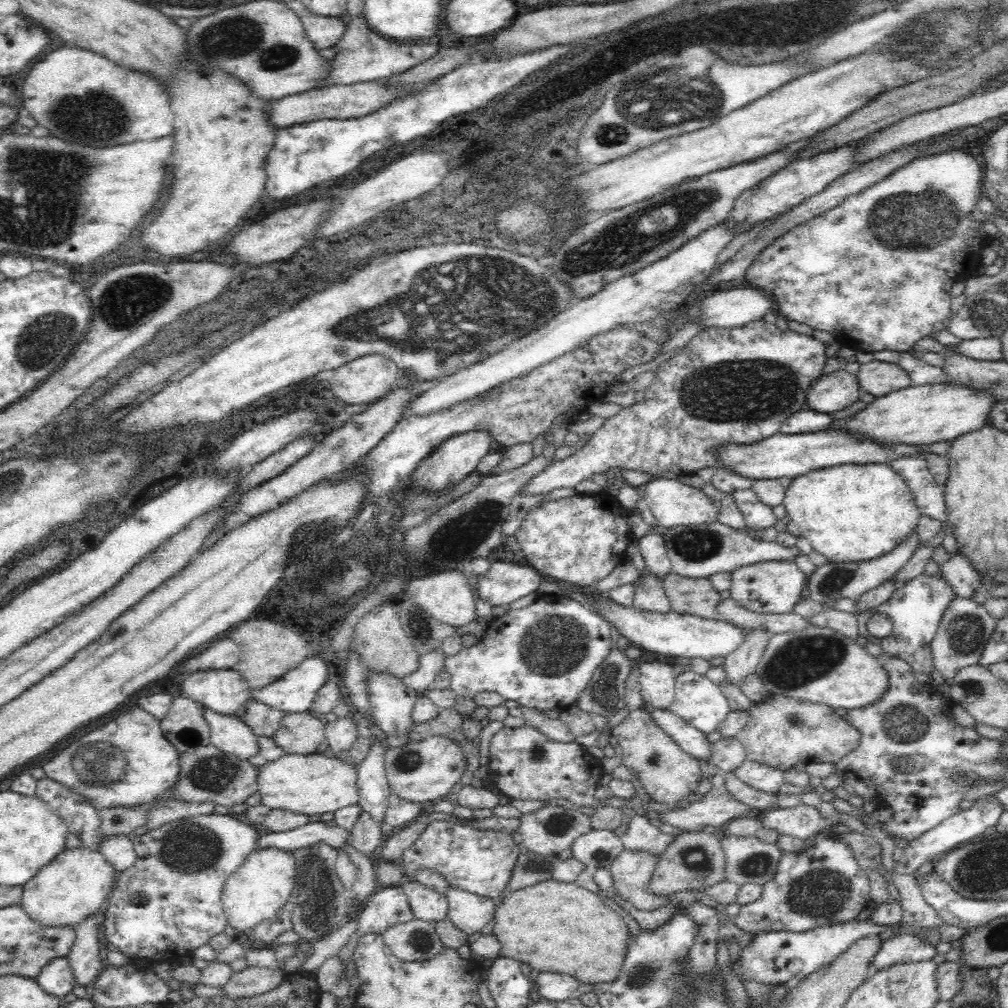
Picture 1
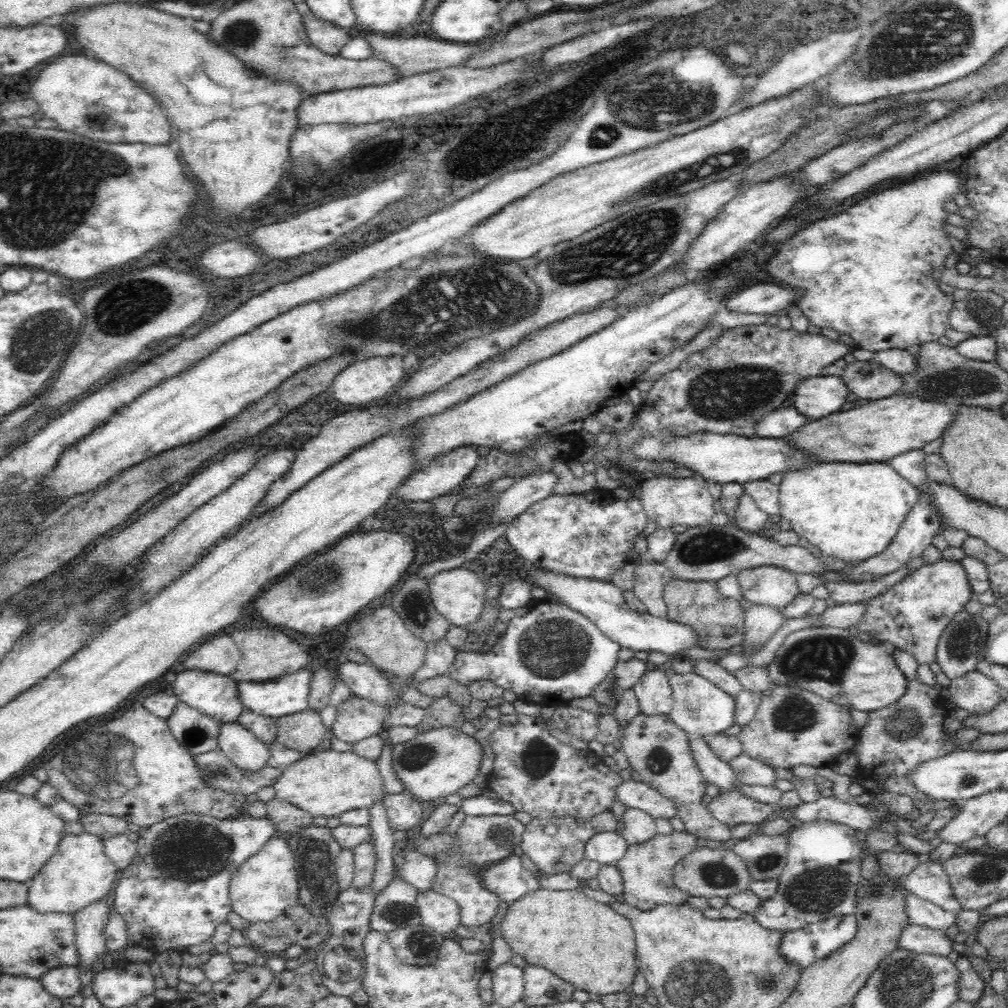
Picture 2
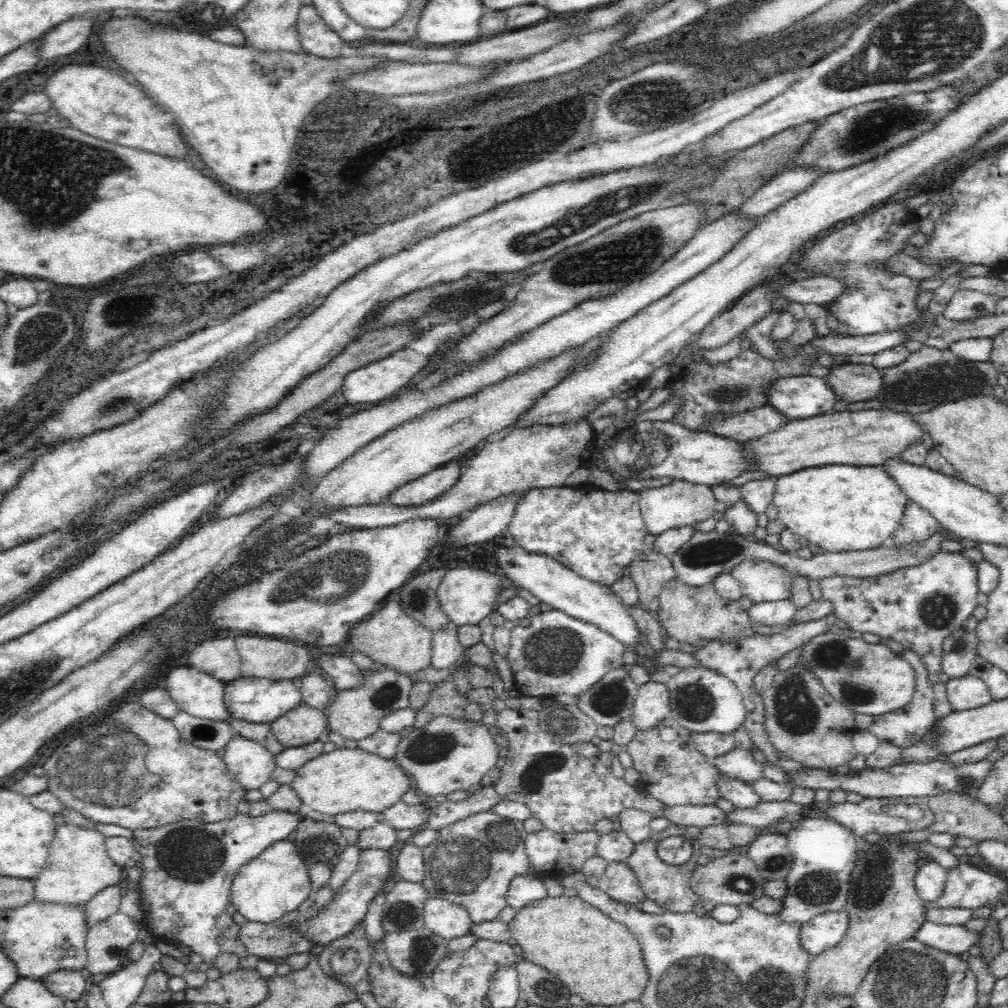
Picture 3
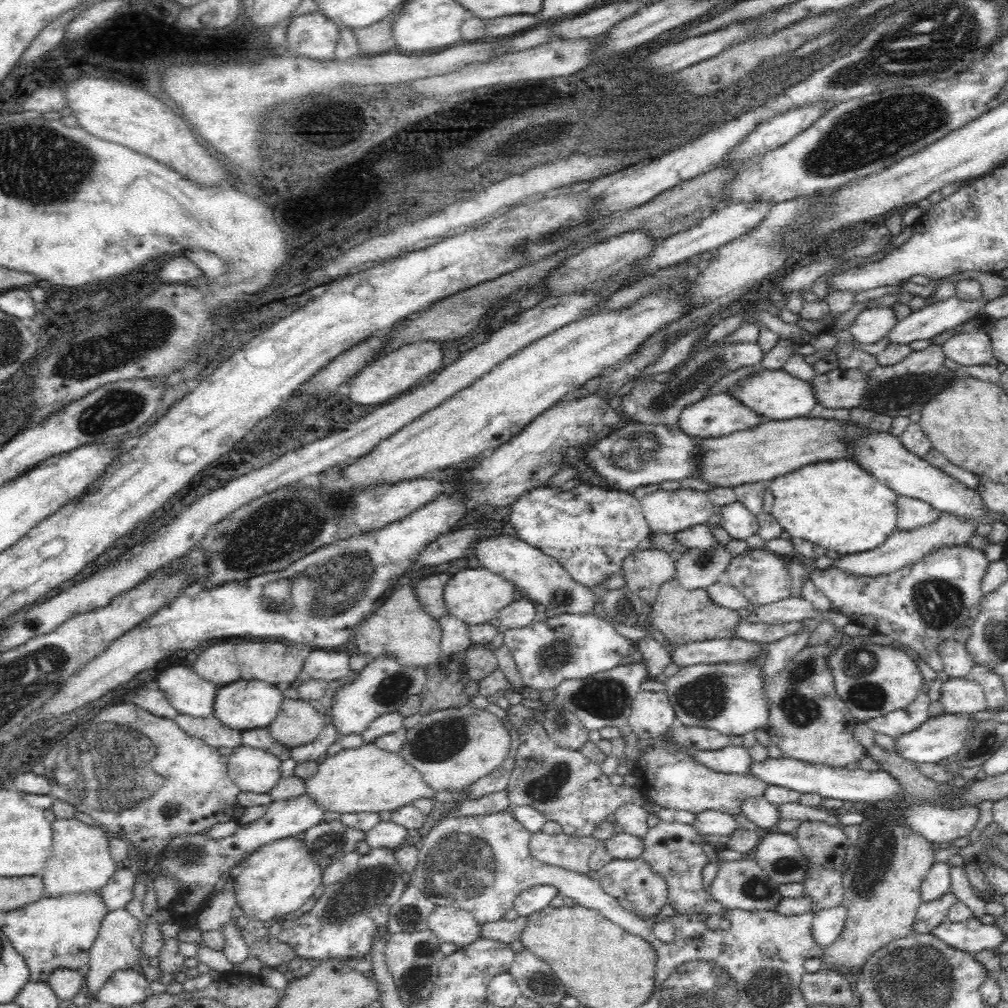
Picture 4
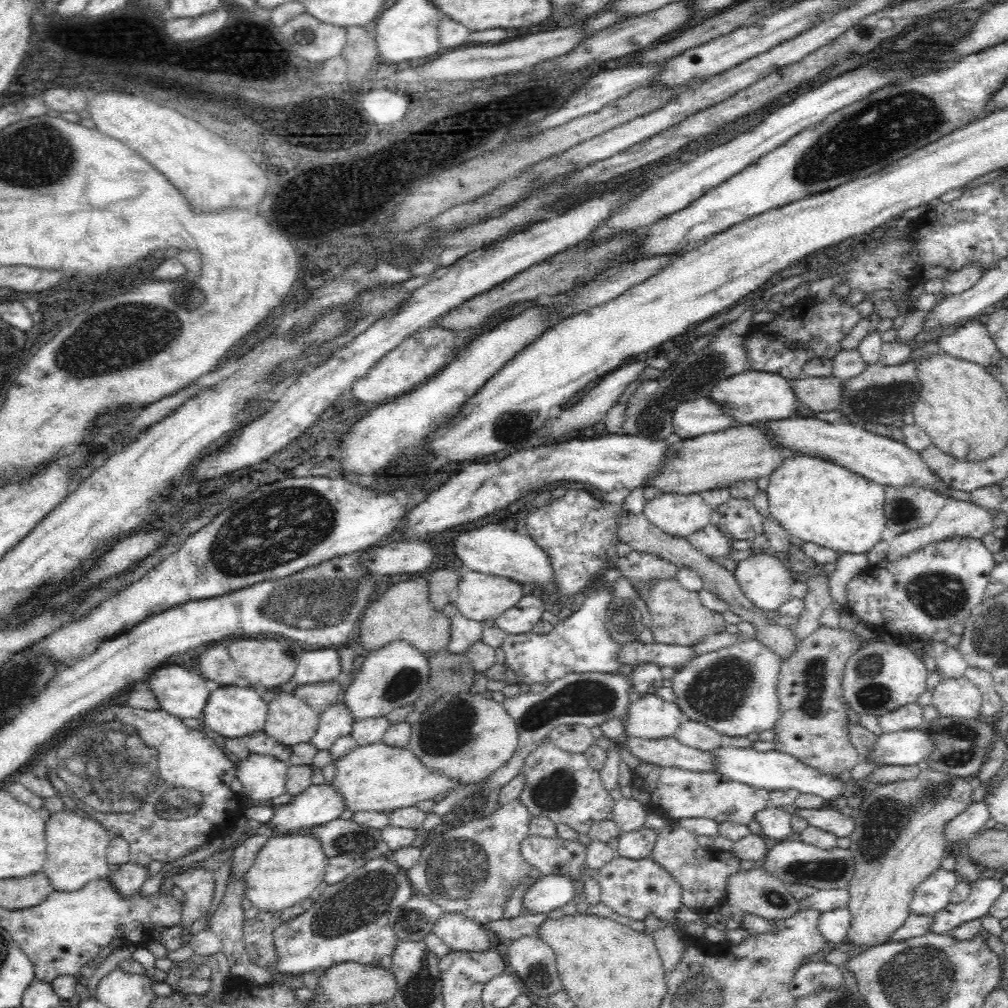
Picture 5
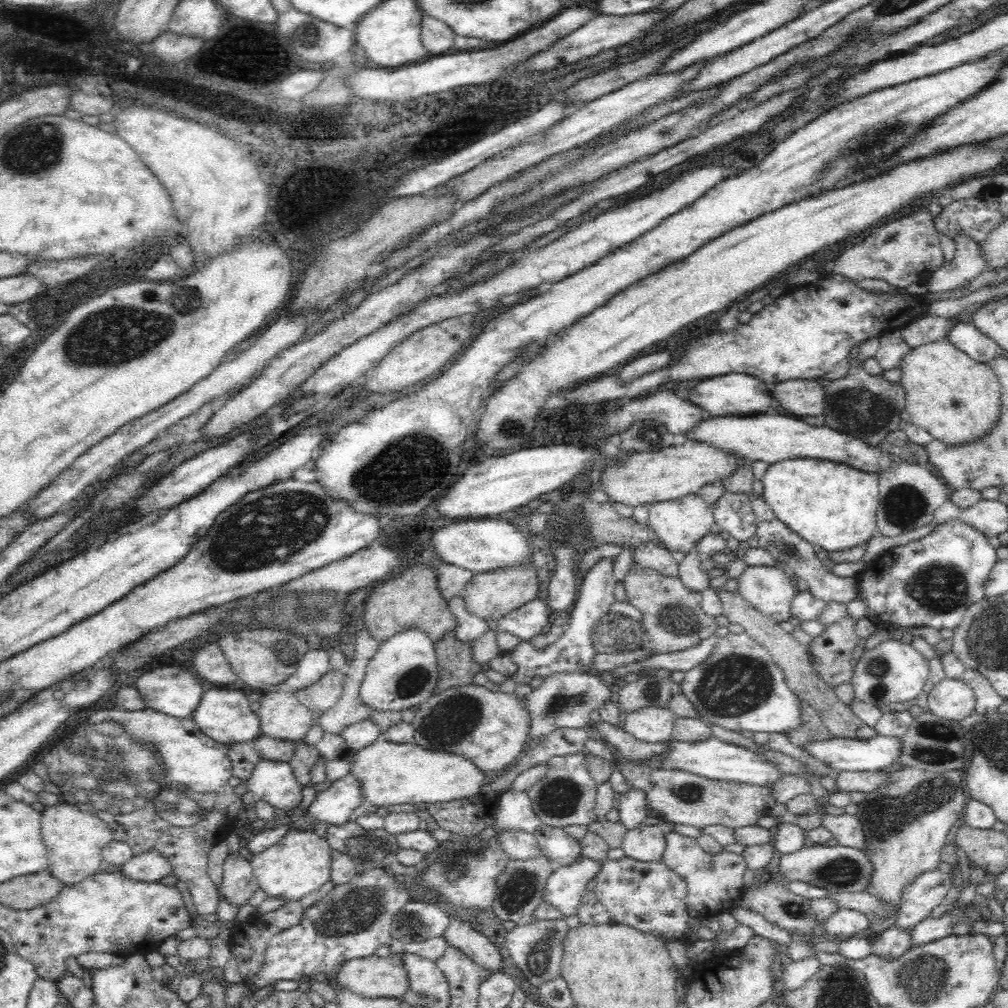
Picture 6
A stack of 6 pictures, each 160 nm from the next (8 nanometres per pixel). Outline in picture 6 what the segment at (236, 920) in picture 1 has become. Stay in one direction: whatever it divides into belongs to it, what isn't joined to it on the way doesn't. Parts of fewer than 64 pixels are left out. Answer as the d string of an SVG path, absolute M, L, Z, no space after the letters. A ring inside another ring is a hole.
M292 830L278 843L252 856L252 865L258 888L267 897L286 901L301 900L310 892L317 891L330 880L331 848L321 835L310 831Z

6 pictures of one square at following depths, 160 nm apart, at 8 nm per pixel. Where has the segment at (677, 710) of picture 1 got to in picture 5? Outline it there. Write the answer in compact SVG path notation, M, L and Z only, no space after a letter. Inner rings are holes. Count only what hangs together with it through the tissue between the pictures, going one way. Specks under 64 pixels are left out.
M744 639L726 648L696 655L684 666L676 668L669 682L676 696L676 704L685 720L699 722L717 730L723 735L748 736L774 728L780 709L778 709L777 681L781 658L772 649L764 646L758 639Z

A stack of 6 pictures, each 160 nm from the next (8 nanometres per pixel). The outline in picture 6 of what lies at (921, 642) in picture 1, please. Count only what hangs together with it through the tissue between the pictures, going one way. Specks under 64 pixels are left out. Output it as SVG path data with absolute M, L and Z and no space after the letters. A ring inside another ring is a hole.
M950 521L937 525L928 536L908 542L905 546L896 546L872 562L870 570L876 572L876 578L868 578L868 570L866 574L860 574L857 599L862 599L866 604L867 618L878 630L894 632L900 628L917 626L954 630L962 623L968 608L985 598L985 584L998 562L996 550L984 534L966 523Z

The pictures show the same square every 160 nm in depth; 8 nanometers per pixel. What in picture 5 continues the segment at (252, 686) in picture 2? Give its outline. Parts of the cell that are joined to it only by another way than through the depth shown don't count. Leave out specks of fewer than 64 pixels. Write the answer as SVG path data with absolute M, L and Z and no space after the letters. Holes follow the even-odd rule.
M212 686L211 694L203 710L203 722L217 738L240 738L264 731L268 716L268 702L261 697L262 689L252 686ZM216 688L216 690L214 690Z

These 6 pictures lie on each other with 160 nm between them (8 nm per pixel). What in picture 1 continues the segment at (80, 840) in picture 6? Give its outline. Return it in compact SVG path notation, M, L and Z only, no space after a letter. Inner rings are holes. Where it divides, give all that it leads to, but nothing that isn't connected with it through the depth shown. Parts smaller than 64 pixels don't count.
M66 849L23 884L19 905L30 919L44 927L74 926L96 911L102 911L115 886L117 873L99 850Z

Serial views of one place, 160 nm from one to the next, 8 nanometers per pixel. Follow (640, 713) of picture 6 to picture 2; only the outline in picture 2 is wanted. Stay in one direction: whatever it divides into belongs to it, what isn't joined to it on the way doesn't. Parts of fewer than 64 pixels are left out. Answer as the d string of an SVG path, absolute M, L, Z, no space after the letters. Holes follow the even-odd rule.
M660 669L647 671L633 686L640 710L648 716L669 714L674 699L672 684Z

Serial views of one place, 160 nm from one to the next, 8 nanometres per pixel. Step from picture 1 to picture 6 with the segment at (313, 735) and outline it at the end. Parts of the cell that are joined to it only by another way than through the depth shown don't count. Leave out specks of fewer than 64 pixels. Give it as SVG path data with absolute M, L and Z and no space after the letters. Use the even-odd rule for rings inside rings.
M267 689L263 695L257 697L260 707L255 710L263 734L285 741L304 738L316 719L311 710L296 697L285 696L275 689Z

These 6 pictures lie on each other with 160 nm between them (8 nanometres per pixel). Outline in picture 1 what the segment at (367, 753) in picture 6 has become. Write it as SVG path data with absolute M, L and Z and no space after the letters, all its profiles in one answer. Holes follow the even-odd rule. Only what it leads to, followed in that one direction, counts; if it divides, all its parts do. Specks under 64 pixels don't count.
M321 753L288 754L258 766L256 785L261 803L271 809L290 810L298 814L324 814L359 802L356 786L357 764L328 758Z

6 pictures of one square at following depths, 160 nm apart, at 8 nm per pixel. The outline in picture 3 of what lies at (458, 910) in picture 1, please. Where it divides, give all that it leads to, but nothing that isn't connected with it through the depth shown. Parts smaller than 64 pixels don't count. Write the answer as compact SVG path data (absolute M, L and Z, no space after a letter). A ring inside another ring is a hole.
M494 811L477 812L459 819L456 823L444 826L433 843L423 848L423 861L426 874L421 884L432 898L444 898L463 906L473 923L488 922L498 918L500 910L506 906L506 890L516 874L531 876L536 871L525 853L526 832L523 822L503 818Z

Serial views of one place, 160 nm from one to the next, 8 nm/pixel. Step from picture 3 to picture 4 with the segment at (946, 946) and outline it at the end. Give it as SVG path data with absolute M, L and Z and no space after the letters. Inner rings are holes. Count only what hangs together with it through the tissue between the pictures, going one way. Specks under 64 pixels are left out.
M977 917L962 922L943 920L928 933L932 933L948 946L971 953L994 950L1005 941L1000 929L995 925L979 923Z

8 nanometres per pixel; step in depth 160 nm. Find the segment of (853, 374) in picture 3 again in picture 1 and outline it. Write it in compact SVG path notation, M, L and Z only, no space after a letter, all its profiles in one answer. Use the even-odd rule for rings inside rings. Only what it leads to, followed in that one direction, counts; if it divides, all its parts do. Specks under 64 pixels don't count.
M872 360L862 363L856 375L859 387L877 397L911 385L907 370L895 362Z

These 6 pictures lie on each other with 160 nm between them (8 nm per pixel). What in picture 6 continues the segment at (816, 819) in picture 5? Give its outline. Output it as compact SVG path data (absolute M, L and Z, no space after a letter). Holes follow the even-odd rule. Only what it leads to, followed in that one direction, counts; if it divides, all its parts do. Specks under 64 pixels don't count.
M845 813L842 816L833 816L833 814L821 814L821 826L832 833L833 838L838 840L842 846L862 848L862 826L857 816L850 816Z

